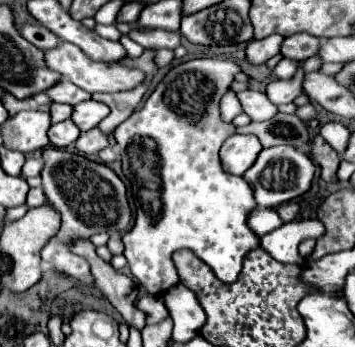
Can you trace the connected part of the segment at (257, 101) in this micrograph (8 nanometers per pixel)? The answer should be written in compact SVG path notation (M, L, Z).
M243 90L237 94L239 102L241 102L241 108L243 112L251 118L251 120L269 120L277 114L277 106L273 106L269 100L267 100L267 94L261 92L261 90Z

